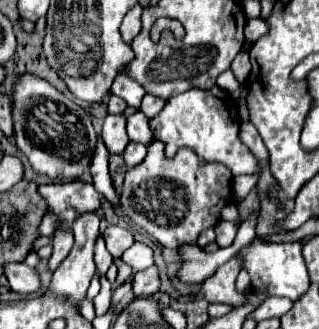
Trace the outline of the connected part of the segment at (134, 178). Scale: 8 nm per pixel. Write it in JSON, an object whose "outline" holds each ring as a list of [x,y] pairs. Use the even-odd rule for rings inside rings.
{"outline":[[[152,142],[148,146],[146,158],[126,172],[124,184],[122,184],[122,196],[120,206],[122,212],[138,224],[142,230],[146,230],[158,244],[164,248],[176,248],[184,242],[196,244],[196,238],[202,230],[214,226],[218,222],[220,210],[232,202],[232,174],[224,164],[218,162],[202,162],[192,150],[178,150],[174,158],[164,156],[164,144]]]}

